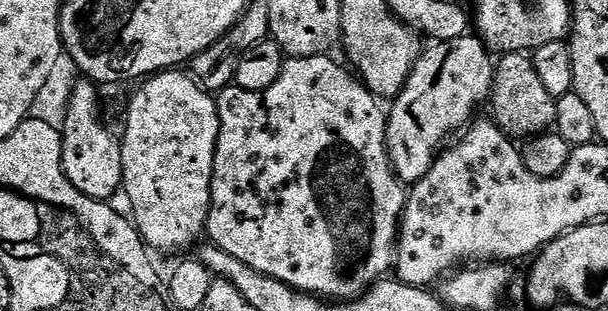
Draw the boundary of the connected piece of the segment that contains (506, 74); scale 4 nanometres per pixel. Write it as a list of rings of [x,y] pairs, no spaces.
[[[505,53],[497,60],[488,109],[494,112],[494,124],[511,139],[539,137],[556,119],[556,99],[545,90],[533,60],[523,53]]]

